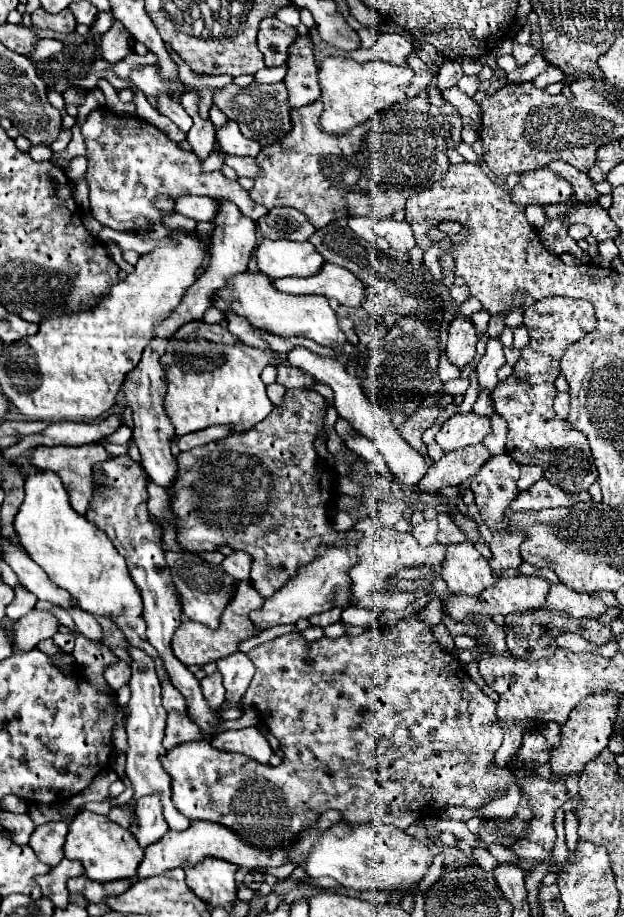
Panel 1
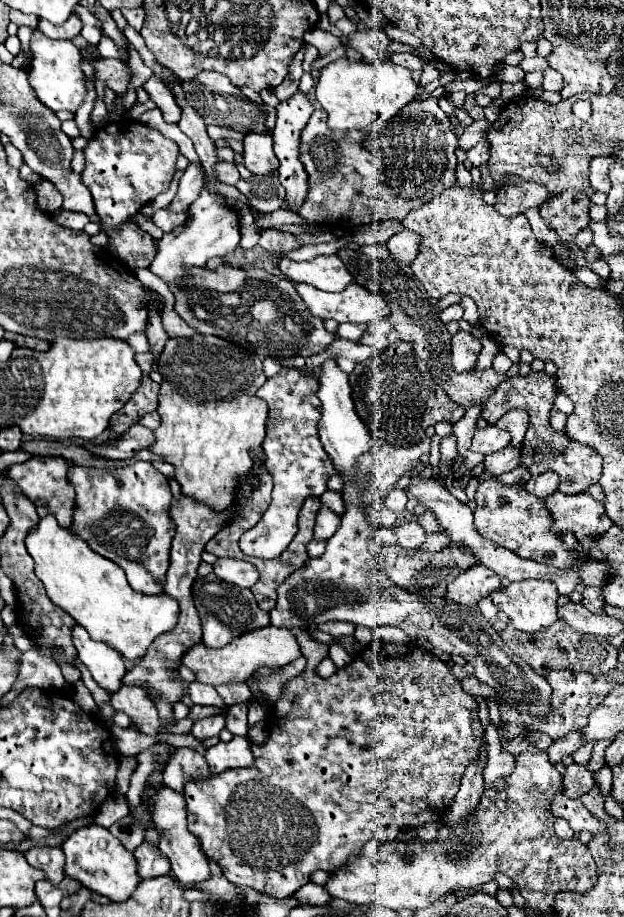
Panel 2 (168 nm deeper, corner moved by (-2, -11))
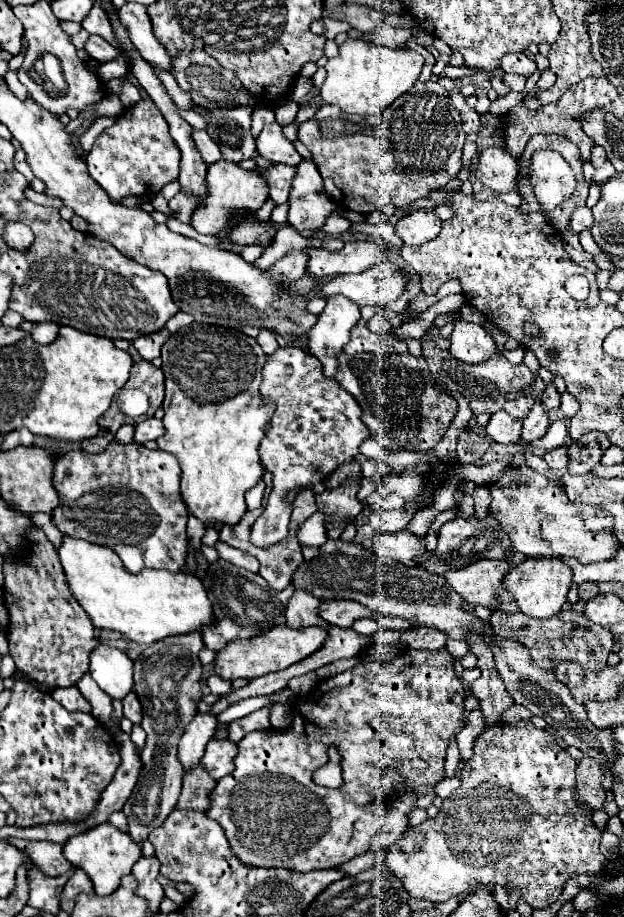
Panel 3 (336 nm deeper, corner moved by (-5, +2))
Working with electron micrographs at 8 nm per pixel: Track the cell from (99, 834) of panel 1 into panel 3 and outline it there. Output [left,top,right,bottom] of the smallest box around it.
[63,822,141,896]

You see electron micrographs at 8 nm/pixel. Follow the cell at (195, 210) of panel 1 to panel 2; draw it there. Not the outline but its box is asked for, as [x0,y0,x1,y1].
[152,209,188,233]

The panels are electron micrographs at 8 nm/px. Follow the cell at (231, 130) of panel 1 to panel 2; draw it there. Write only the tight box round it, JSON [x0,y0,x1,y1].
[244,133,278,175]

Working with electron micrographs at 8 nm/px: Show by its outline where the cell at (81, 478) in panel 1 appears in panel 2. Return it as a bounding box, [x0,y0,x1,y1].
[4,457,74,527]

